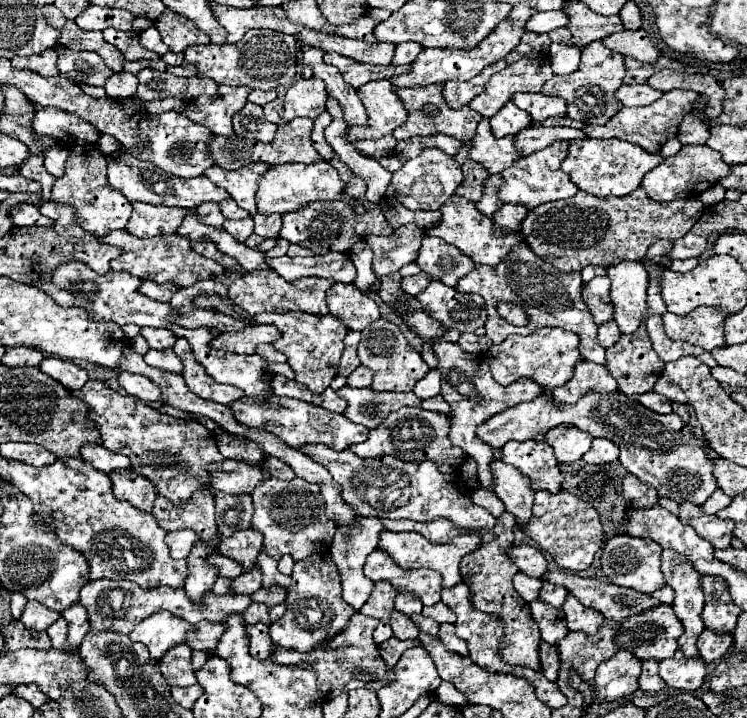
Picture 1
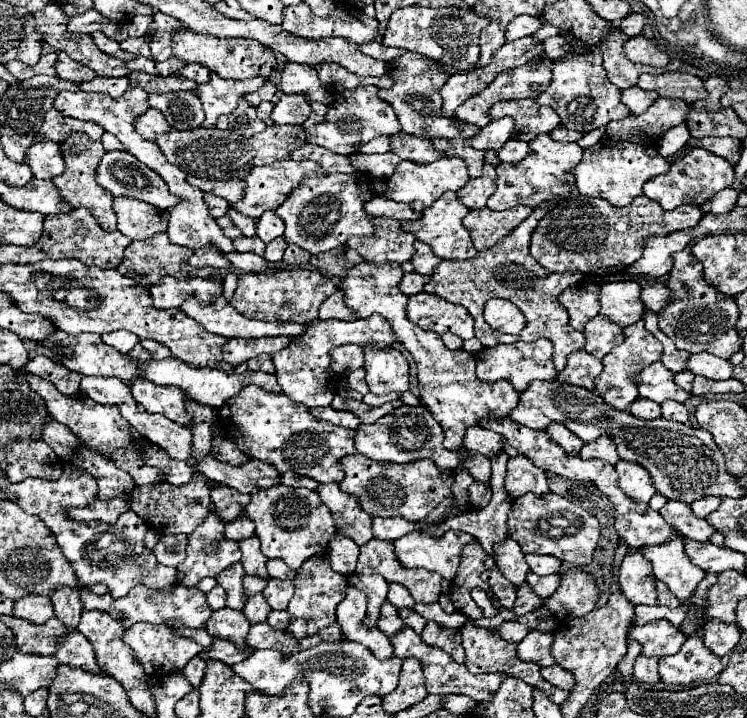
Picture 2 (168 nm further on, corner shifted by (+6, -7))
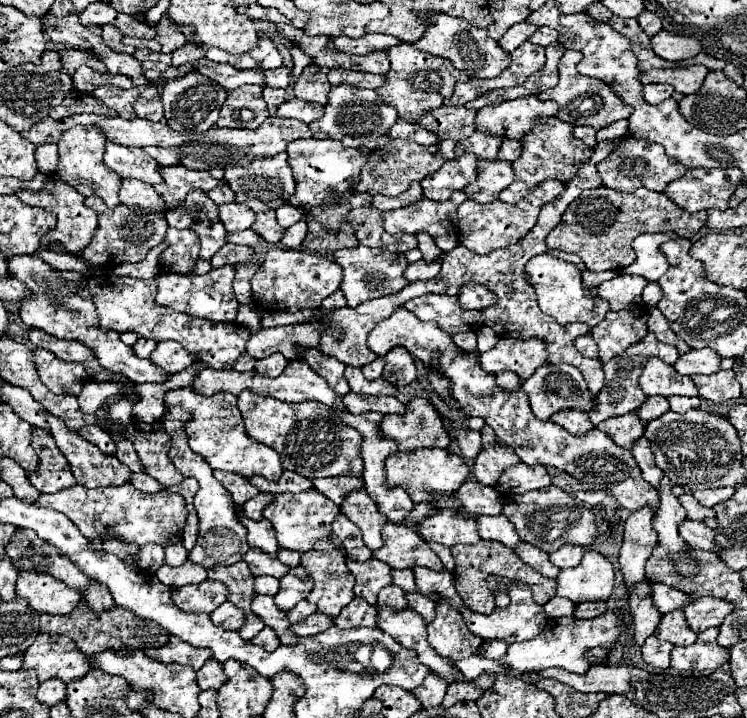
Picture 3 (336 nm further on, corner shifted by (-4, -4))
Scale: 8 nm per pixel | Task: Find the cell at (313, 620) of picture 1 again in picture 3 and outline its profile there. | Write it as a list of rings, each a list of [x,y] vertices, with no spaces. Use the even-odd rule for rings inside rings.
[[[331,534],[327,540],[319,540],[319,544],[313,544],[311,552],[307,552],[307,556],[301,558],[301,566],[307,570],[307,574],[313,580],[313,590],[309,592],[307,602],[315,604],[317,612],[321,614],[329,614],[333,618],[339,616],[341,608],[355,598],[353,594],[355,576],[347,568],[345,550],[343,550],[343,544],[339,544],[339,538]]]

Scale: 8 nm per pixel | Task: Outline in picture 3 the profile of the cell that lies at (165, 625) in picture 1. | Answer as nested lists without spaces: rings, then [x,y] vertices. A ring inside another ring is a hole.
[[[169,636],[167,644],[161,646],[161,648],[149,648],[145,650],[145,654],[153,660],[159,660],[163,664],[185,664],[185,666],[191,666],[193,670],[199,670],[209,658],[211,658],[211,652],[207,648],[195,648],[195,646],[189,646],[187,642],[175,638],[175,636]]]

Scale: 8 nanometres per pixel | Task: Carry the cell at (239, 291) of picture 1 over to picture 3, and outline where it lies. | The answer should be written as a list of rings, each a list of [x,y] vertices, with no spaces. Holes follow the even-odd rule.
[[[271,248],[267,252],[265,262],[259,266],[255,276],[251,278],[251,294],[255,304],[263,312],[299,312],[299,310],[315,310],[321,306],[321,302],[339,290],[343,282],[343,270],[337,262],[301,252],[301,250],[283,250],[283,248]]]

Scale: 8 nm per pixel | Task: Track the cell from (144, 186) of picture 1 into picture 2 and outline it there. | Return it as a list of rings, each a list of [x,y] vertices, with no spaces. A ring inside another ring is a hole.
[[[107,151],[99,165],[97,165],[97,173],[95,173],[95,179],[101,187],[105,187],[113,197],[135,197],[135,199],[141,199],[145,203],[151,203],[155,207],[161,207],[161,209],[169,209],[173,207],[179,199],[173,197],[167,189],[167,185],[155,175],[155,171],[151,171],[149,167],[145,167],[143,163],[139,163],[133,155],[125,153],[125,151]]]

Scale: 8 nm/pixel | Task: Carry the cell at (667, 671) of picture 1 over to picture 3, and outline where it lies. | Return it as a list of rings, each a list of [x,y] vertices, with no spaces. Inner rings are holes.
[[[707,628],[699,634],[697,642],[683,648],[673,648],[671,668],[681,672],[719,670],[729,662],[729,650],[717,644],[717,628]]]

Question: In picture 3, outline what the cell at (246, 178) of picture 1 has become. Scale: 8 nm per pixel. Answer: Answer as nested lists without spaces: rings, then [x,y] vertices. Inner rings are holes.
[[[165,166],[163,170],[163,184],[155,186],[155,190],[163,196],[163,200],[167,200],[167,208],[179,208],[179,204],[183,204],[183,196],[187,196],[189,190],[195,188],[203,188],[205,192],[227,184],[225,180],[217,180],[213,178],[209,172],[193,172],[187,170],[185,166]]]

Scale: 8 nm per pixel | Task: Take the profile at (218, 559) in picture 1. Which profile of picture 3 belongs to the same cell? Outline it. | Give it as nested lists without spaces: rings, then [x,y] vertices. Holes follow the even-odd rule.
[[[255,596],[253,602],[251,602],[251,610],[269,626],[277,632],[281,644],[295,644],[297,636],[291,636],[291,632],[287,632],[287,628],[291,626],[287,622],[287,616],[283,610],[279,610],[273,602],[271,596]]]

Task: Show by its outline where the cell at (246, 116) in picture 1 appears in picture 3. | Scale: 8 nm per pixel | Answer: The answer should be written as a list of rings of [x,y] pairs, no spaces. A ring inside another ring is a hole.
[[[241,86],[229,92],[223,108],[221,118],[215,126],[221,128],[257,128],[269,116],[263,88],[261,86]]]

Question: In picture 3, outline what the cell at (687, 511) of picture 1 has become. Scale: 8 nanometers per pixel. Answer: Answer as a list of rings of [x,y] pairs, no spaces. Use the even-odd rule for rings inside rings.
[[[683,494],[683,496],[679,496],[679,502],[681,502],[681,506],[685,508],[689,520],[699,520],[699,522],[703,522],[705,518],[715,518],[715,512],[713,512],[711,508],[703,508],[703,506],[693,498],[693,494]]]

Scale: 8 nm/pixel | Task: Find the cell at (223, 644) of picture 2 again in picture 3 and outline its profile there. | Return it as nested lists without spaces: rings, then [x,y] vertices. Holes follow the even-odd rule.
[[[265,626],[265,628],[251,640],[251,644],[257,644],[257,646],[265,648],[267,652],[273,652],[273,650],[279,646],[279,638],[275,636],[275,632],[273,632],[271,628]]]

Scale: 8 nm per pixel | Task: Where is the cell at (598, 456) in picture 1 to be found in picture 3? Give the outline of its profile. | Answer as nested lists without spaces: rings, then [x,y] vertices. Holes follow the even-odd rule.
[[[623,414],[623,416],[609,418],[603,424],[599,424],[597,430],[605,432],[611,440],[615,440],[617,446],[621,446],[625,450],[631,450],[635,440],[639,440],[643,436],[643,424],[633,414]]]

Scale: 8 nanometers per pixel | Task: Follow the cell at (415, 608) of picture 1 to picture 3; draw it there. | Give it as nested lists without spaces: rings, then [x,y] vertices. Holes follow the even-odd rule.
[[[393,570],[393,584],[399,586],[403,592],[417,592],[413,570]]]

